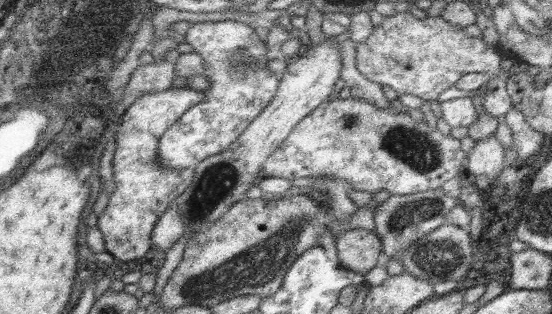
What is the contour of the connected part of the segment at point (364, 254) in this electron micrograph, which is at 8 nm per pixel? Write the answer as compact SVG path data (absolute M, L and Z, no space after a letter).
M350 229L335 238L339 263L349 271L364 276L381 263L383 251L374 230Z

